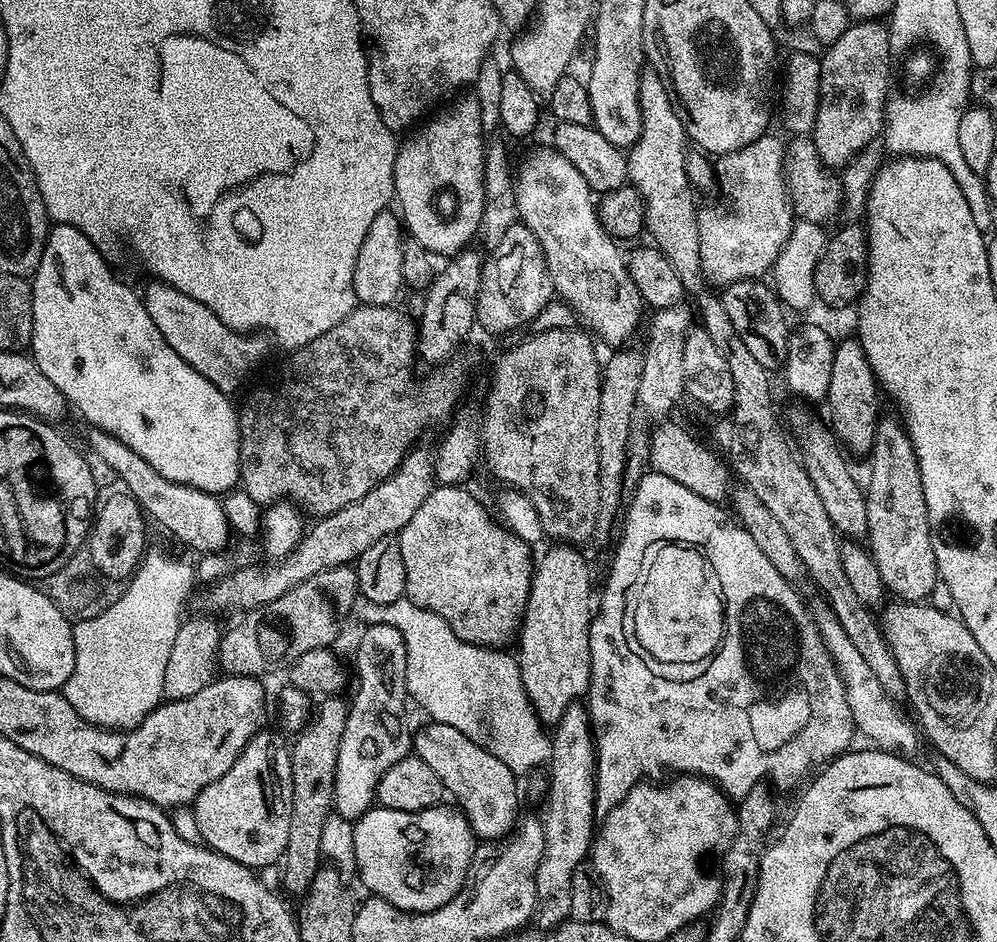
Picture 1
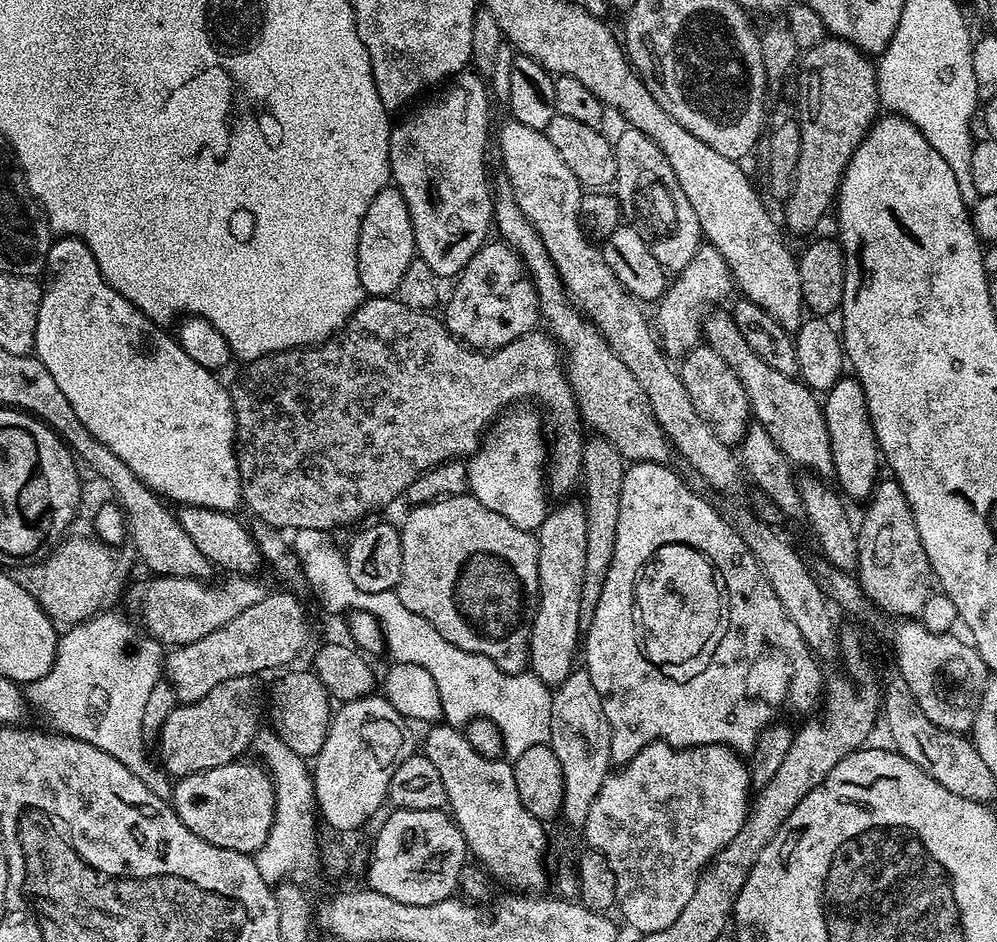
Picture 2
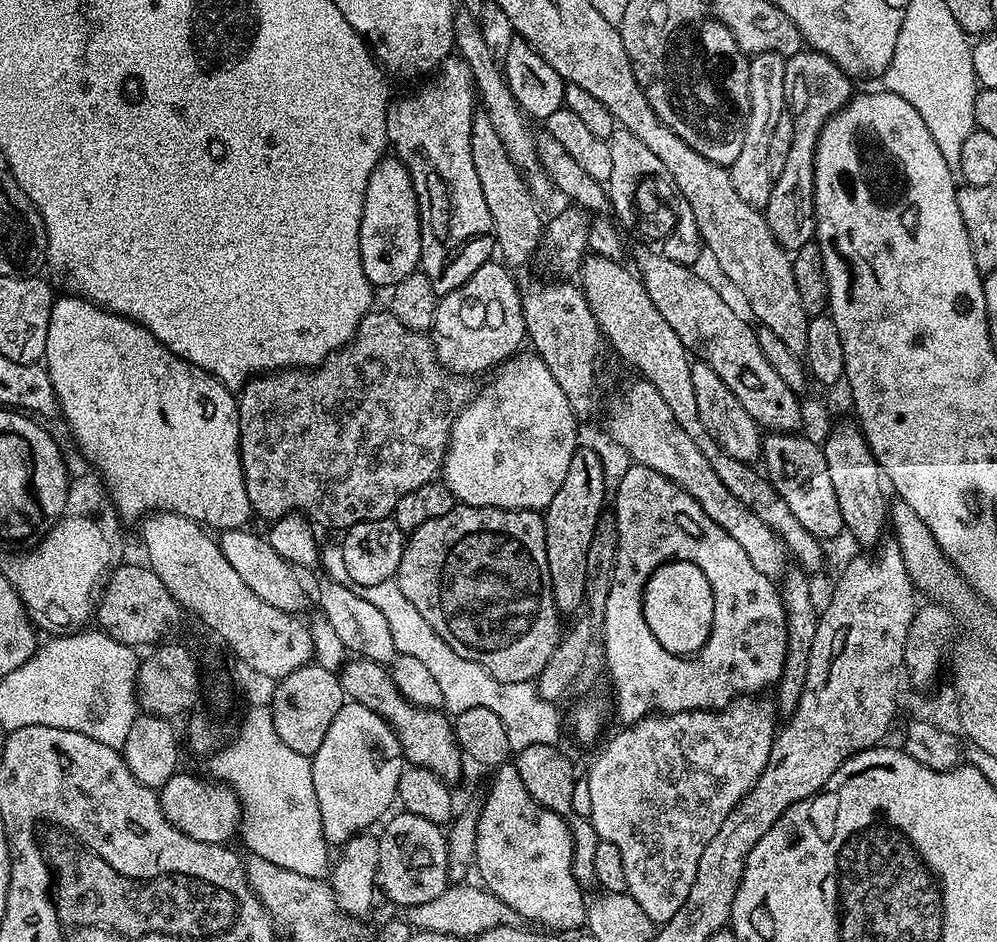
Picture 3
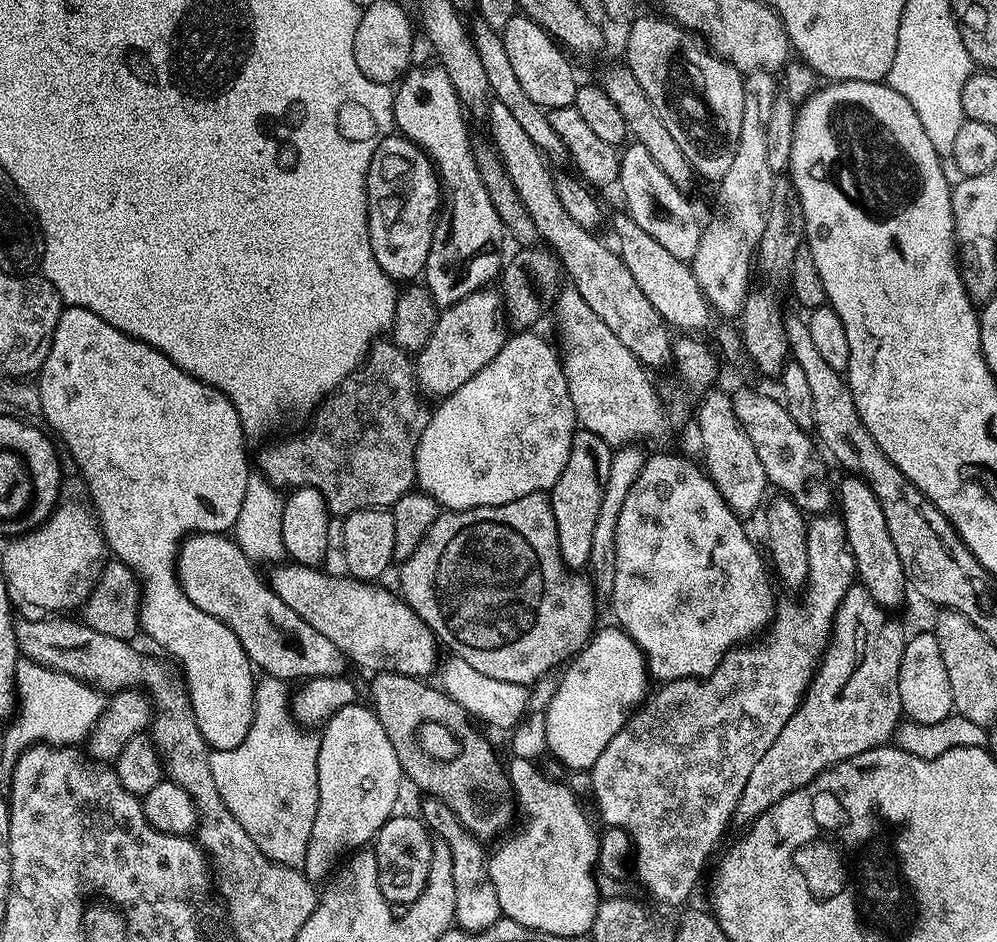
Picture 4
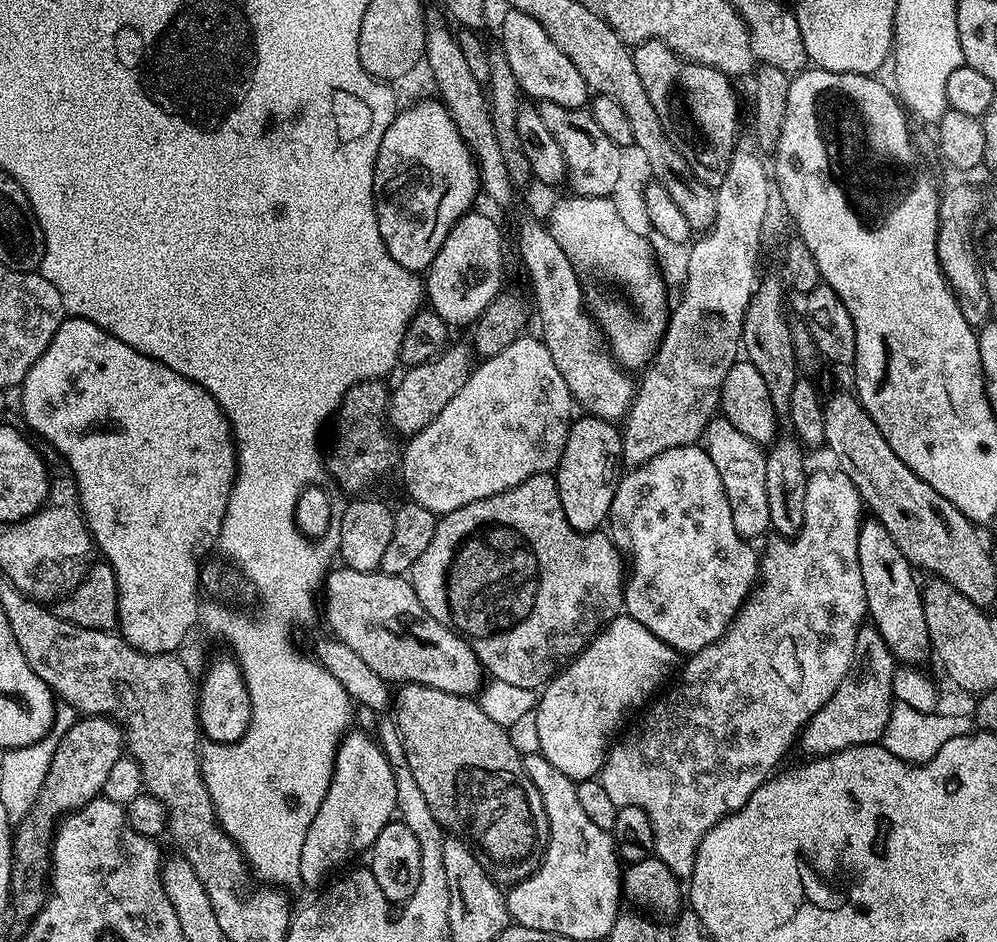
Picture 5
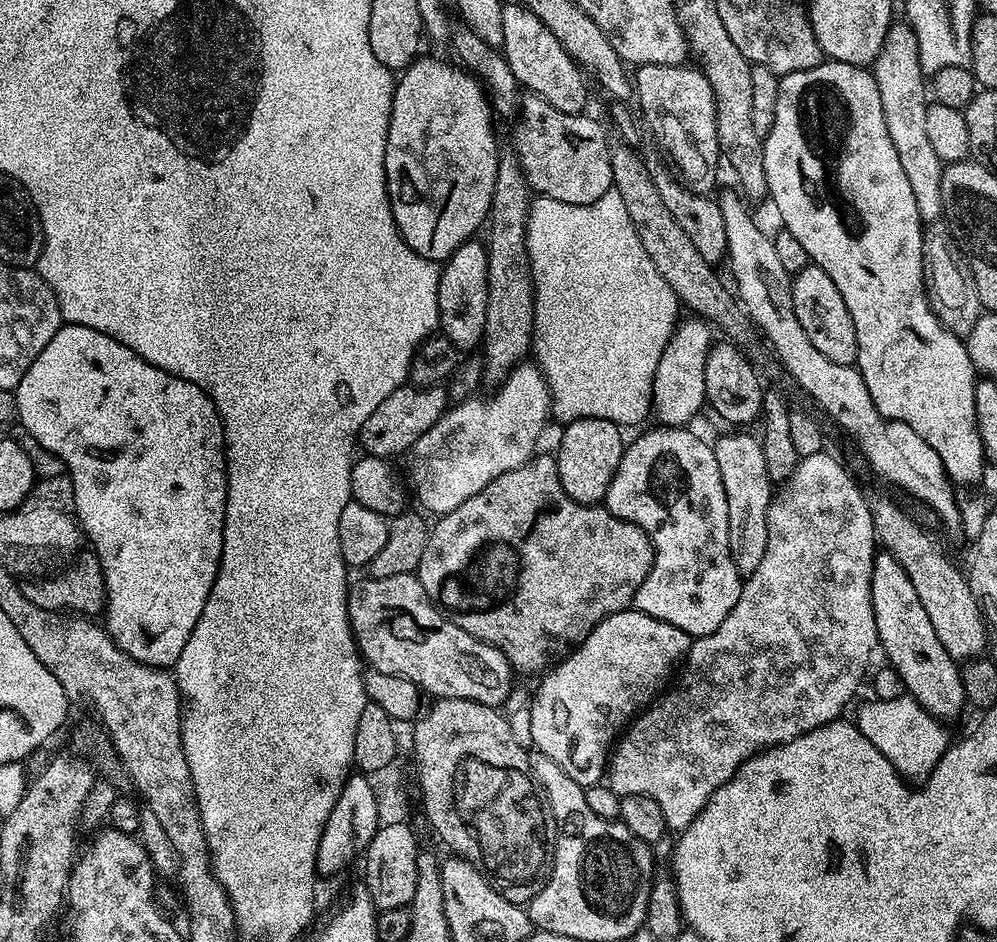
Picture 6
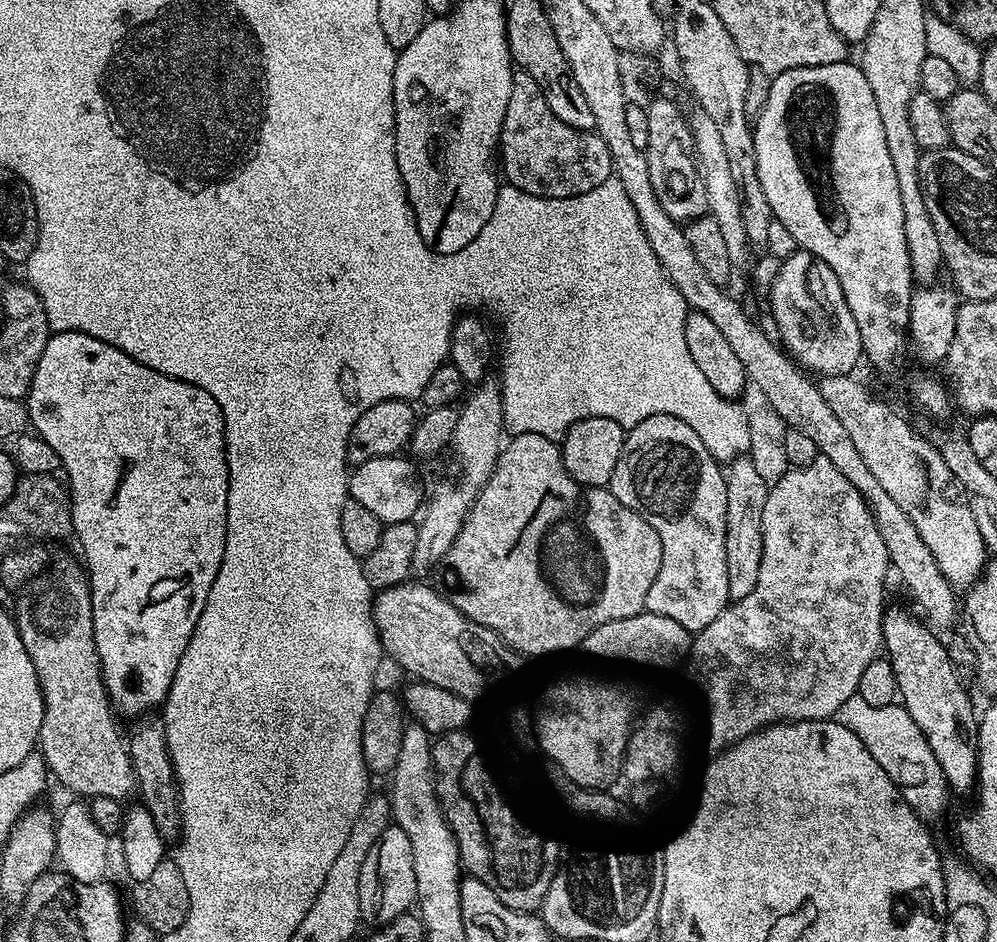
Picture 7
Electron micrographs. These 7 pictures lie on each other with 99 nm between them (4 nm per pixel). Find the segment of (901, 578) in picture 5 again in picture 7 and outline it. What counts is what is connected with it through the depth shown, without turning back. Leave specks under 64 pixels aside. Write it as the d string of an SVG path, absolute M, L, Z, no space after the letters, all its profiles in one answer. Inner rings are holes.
M904 608L884 609L884 648L893 666L899 699L930 742L944 781L953 793L975 789L980 771L980 721L945 648L945 641L923 619Z

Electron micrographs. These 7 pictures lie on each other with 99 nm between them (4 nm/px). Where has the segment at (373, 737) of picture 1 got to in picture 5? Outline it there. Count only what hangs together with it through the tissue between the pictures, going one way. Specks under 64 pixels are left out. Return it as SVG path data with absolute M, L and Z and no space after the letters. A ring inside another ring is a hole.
M349 731L341 739L336 751L330 790L326 790L326 798L322 798L322 806L318 806L318 814L314 814L314 822L310 822L310 830L306 830L306 842L302 842L299 883L319 889L329 879L328 871L338 867L347 856L352 856L355 852L367 853L378 838L378 834L382 834L384 827L393 823L397 812L395 778L386 754L367 731Z

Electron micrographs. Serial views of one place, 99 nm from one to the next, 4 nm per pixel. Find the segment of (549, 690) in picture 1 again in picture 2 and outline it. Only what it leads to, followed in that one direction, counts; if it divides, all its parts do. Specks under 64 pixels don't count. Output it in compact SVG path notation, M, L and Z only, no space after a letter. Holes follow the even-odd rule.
M569 501L568 506L553 507L536 536L540 594L528 639L528 662L532 675L549 686L560 685L570 675L582 644L578 610L581 609L582 580L586 569L587 510L583 503L574 501Z

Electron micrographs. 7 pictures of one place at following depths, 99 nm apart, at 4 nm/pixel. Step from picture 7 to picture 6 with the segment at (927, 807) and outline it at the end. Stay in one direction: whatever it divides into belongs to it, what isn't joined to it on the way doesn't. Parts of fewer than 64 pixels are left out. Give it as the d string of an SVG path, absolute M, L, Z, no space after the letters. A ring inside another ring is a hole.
M907 694L888 701L879 699L871 701L858 710L856 725L860 733L873 742L877 750L882 750L882 754L895 766L896 771L904 777L905 781L927 780L940 765L942 754L950 743L950 737L943 729L945 728L943 723L929 715Z

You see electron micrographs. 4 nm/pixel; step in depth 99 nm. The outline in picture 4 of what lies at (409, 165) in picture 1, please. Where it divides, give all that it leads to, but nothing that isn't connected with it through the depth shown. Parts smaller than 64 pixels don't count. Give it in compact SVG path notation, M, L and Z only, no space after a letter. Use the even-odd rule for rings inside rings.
M439 62L431 63L424 64L421 68L412 66L401 76L394 88L392 118L395 131L418 145L432 161L440 178L441 189L446 193L430 242L430 254L422 273L423 283L430 290L434 302L441 309L446 309L462 302L462 298L474 294L479 288L489 287L501 275L500 239L506 236L506 229L500 221L498 210L494 210L490 202L490 194L482 182L480 169L476 167L477 153L472 152L472 140L468 137L469 121L454 90L454 82L450 82L450 74L446 74Z

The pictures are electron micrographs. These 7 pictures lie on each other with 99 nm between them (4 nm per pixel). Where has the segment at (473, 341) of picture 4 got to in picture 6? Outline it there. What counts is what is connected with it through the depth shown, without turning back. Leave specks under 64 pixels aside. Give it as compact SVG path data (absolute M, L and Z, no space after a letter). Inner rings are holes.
M405 386L394 390L394 394L390 394L390 398L386 398L386 402L382 402L382 406L378 406L378 410L374 410L374 414L370 414L370 418L366 418L366 422L360 427L359 447L364 447L363 451L370 456L403 457L418 442L422 434L426 434L438 422L449 404L448 393L440 386Z

